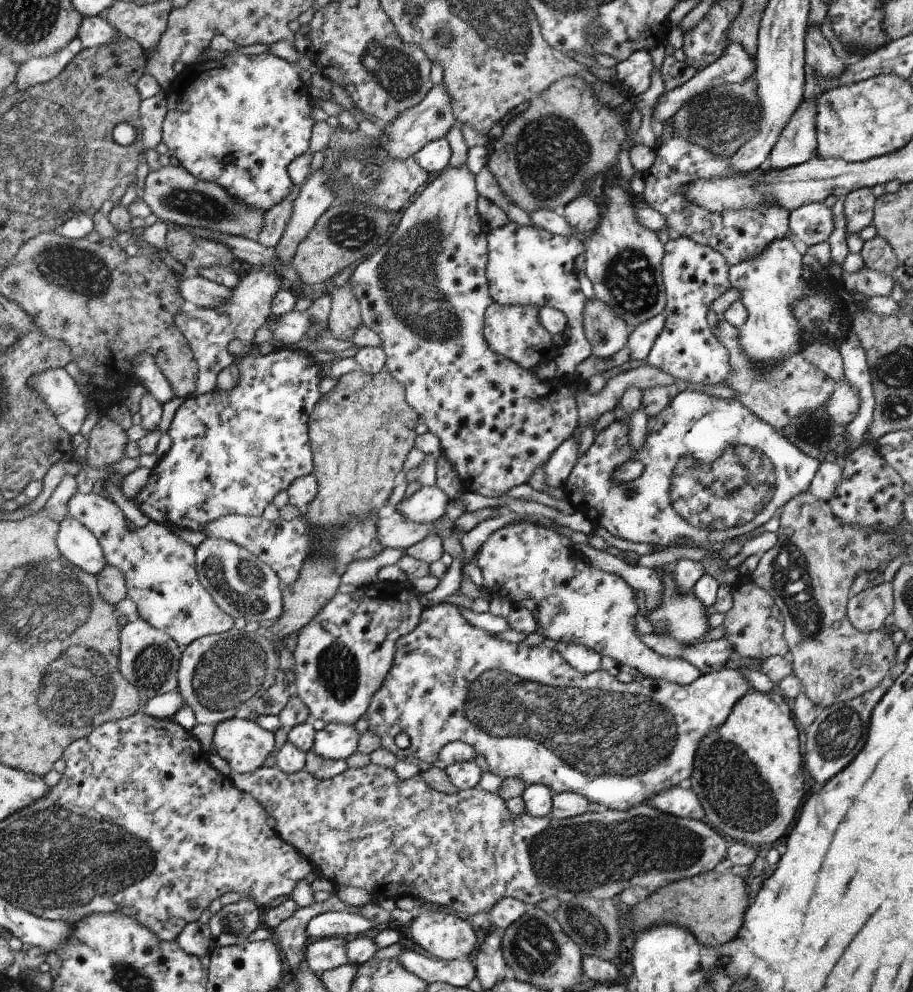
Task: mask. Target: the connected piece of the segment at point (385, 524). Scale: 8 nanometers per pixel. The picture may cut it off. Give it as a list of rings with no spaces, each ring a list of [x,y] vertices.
[[[398,511],[378,520],[378,536],[384,549],[406,550],[420,542],[427,534],[439,534],[443,540],[446,535],[452,535],[452,525],[446,516],[435,523],[418,524],[405,519]]]

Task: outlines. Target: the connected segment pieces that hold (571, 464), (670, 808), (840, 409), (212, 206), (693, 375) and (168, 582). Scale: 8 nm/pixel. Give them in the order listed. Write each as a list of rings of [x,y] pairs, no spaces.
[[[576,435],[568,437],[554,453],[546,464],[546,482],[552,488],[562,487],[571,470],[575,467],[579,457],[579,440]]]
[[[679,785],[655,794],[649,798],[647,804],[675,817],[694,820],[705,818],[703,806],[695,791],[691,788],[681,788]]]
[[[844,378],[833,390],[824,408],[836,424],[847,426],[856,418],[860,405],[858,391]]]
[[[167,165],[159,170],[150,171],[144,180],[144,188],[140,190],[141,200],[150,206],[158,220],[186,227],[202,227],[220,231],[224,235],[242,235],[250,230],[257,233],[264,226],[266,213],[247,207],[244,203],[233,199],[224,187],[218,183],[197,179],[182,165]]]
[[[672,235],[663,247],[666,254],[663,282],[668,298],[664,310],[666,322],[646,360],[671,374],[680,386],[689,382],[700,387],[722,383],[731,369],[728,349],[710,330],[707,314],[710,304],[731,288],[728,261],[709,244],[697,243],[693,238]]]
[[[78,491],[73,494],[67,502],[67,514],[79,520],[88,527],[90,532],[94,533],[94,536],[97,536],[98,542],[103,548],[105,562],[117,566],[124,573],[127,598],[136,604],[139,618],[148,621],[153,627],[170,635],[176,642],[180,643],[182,648],[187,647],[200,637],[225,633],[234,627],[235,618],[226,614],[201,585],[195,567],[195,548],[174,534],[170,530],[170,525],[151,520],[144,527],[136,527],[134,530],[130,530],[124,513],[116,503],[92,492],[84,494]]]

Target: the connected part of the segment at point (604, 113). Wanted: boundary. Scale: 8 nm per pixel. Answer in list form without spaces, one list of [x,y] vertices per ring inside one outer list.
[[[567,76],[531,100],[527,110],[512,118],[499,139],[492,142],[492,154],[487,166],[514,204],[530,215],[540,209],[554,210],[566,206],[580,194],[584,181],[607,171],[619,160],[624,143],[627,143],[622,116],[599,102],[586,79]]]

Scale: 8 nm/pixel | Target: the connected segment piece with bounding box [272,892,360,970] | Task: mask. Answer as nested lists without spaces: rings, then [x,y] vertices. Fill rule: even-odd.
[[[336,892],[331,893],[329,899],[314,902],[310,906],[299,907],[289,918],[281,922],[272,930],[274,940],[280,943],[280,950],[293,970],[304,965],[307,956],[308,942],[306,927],[311,918],[328,911],[346,911],[358,913],[359,907],[348,906],[340,900]]]

